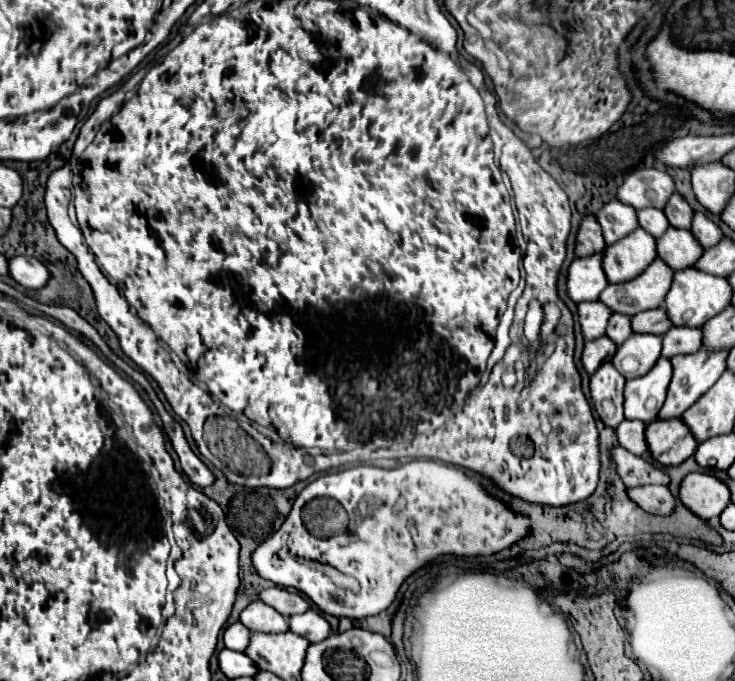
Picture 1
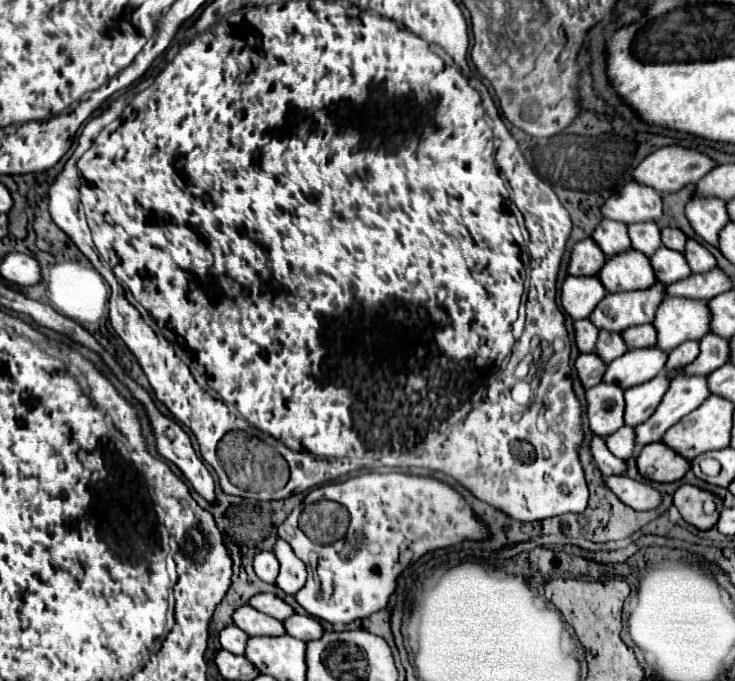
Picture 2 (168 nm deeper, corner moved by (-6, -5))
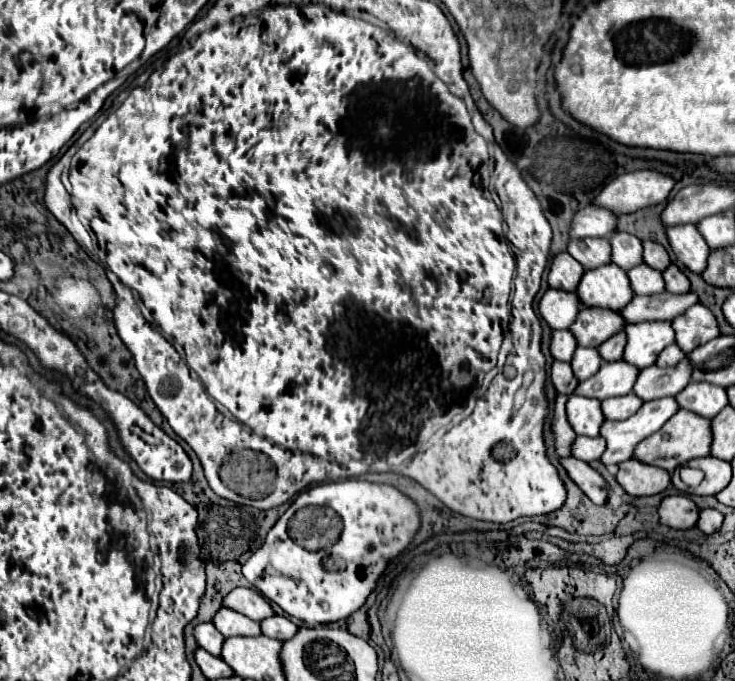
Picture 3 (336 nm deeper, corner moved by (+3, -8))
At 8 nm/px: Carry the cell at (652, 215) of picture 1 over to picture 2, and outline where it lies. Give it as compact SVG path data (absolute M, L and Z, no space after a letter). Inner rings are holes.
M640 222L640 224L630 224L628 226L628 234L630 234L630 242L632 248L646 254L648 258L654 254L654 250L658 250L662 246L660 242L660 230L654 222Z

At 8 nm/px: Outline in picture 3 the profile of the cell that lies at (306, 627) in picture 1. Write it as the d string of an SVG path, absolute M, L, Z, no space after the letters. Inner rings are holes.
M269 617L265 621L261 621L261 631L263 635L271 637L271 639L279 639L279 641L289 641L289 637L295 637L295 633L299 631L299 627L289 621L287 617Z

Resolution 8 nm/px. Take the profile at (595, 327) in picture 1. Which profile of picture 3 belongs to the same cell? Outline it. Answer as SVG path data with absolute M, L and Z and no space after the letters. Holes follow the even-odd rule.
M569 329L553 331L553 337L551 337L551 355L557 361L571 361L575 349L577 349L577 339L575 339L575 335Z

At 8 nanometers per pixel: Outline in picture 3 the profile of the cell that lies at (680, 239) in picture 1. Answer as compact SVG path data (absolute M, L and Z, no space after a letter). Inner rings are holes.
M645 263L633 267L629 271L629 279L631 279L635 295L655 295L655 293L665 291L663 273L659 269L645 265Z

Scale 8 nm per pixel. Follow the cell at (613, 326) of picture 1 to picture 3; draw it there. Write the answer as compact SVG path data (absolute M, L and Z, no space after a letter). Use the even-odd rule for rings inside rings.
M579 347L571 361L573 373L577 373L577 379L581 379L581 381L595 375L599 371L601 363L603 363L603 359L595 347Z

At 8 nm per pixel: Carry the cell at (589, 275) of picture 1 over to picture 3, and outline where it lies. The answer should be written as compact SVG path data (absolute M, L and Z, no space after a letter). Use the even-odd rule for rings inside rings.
M547 289L539 301L539 313L551 329L569 329L577 319L581 301L575 291Z

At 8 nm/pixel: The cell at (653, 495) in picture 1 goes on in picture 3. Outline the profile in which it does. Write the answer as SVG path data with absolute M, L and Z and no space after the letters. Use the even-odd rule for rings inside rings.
M559 459L561 465L567 469L569 477L581 487L581 491L593 499L597 505L607 505L609 497L609 485L601 477L599 471L595 471L589 463L577 461L577 459Z

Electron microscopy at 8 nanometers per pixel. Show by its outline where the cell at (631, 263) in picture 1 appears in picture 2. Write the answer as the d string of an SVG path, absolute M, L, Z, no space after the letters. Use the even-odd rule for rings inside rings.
M636 250L622 252L606 260L602 270L598 272L598 278L606 292L612 294L644 290L648 286L654 286L656 282L650 260L644 254L638 254Z

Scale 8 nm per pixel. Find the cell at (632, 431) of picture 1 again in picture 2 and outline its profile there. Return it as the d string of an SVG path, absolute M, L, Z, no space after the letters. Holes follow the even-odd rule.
M622 426L620 430L616 430L606 438L606 446L616 458L626 460L634 448L634 430L630 426Z

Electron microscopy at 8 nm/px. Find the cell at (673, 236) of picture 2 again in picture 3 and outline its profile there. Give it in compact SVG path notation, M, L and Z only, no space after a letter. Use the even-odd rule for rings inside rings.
M643 241L643 261L653 267L653 269L661 269L665 271L671 265L671 259L667 255L667 249L663 245L659 245L657 241Z

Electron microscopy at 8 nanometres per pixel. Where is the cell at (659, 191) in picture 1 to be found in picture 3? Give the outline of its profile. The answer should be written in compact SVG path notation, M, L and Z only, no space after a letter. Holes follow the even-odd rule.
M587 205L579 209L573 217L571 237L611 237L617 231L617 215L599 205Z

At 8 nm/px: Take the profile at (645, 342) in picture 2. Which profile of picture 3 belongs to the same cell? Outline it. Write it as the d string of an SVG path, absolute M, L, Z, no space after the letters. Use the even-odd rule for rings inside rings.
M621 331L621 333L615 333L603 345L599 345L599 353L601 357L605 357L605 361L619 361L623 359L625 345L627 345L627 337L625 337L625 331Z

